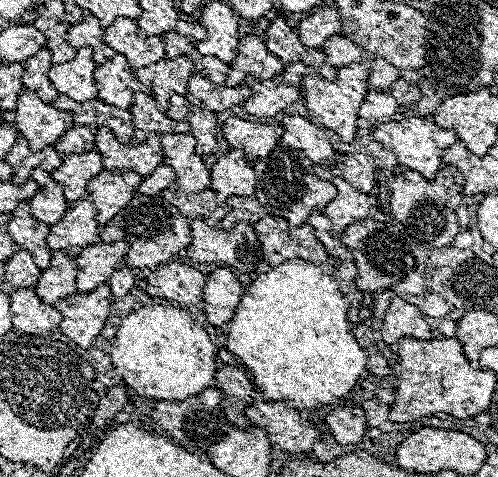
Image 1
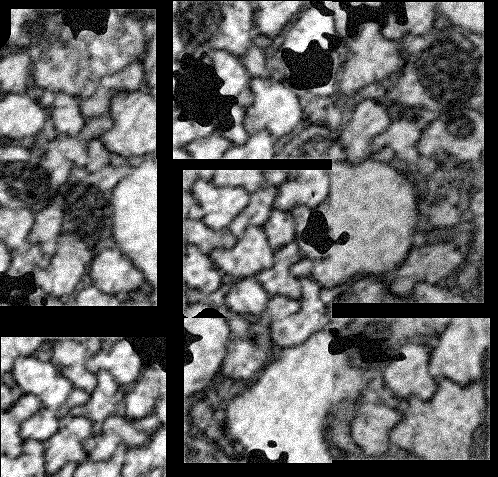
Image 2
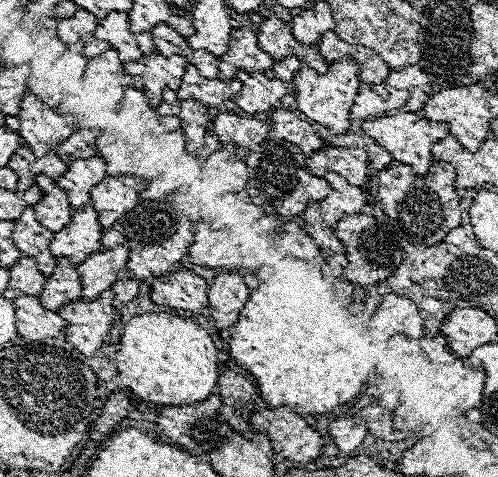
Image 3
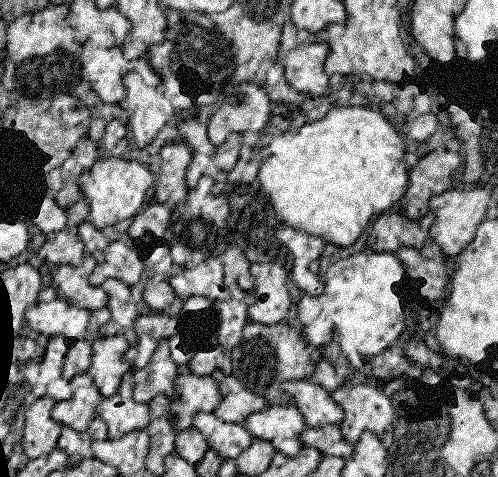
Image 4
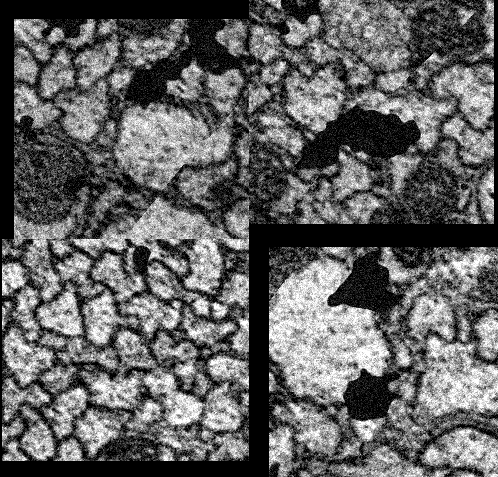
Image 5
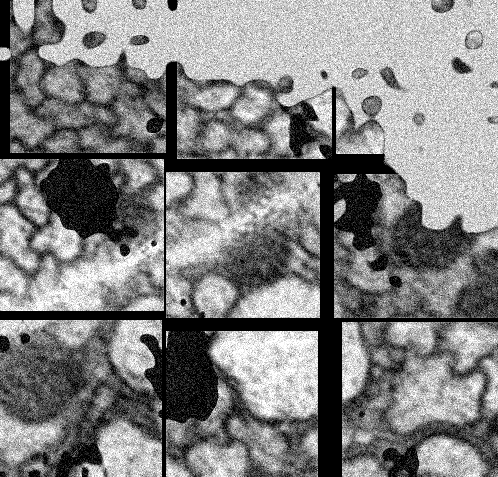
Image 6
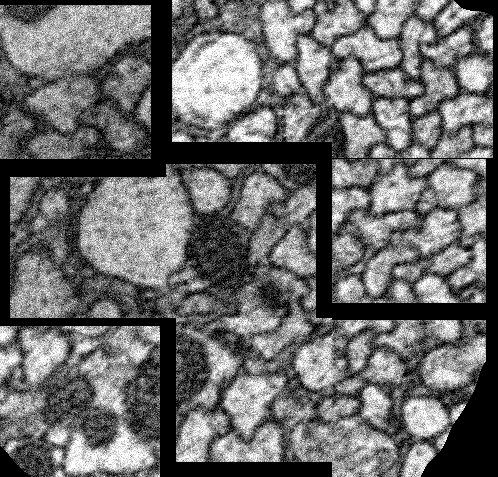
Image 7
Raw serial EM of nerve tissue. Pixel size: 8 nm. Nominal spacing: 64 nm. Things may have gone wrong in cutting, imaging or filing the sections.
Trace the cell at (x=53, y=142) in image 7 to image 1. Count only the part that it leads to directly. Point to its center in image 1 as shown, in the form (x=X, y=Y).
(x=286, y=429)

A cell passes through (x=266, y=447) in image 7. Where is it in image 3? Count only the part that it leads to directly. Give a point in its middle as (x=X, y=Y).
(x=469, y=111)

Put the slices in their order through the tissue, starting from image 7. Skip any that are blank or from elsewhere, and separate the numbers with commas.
7, 6, 4, 2, 5, 3, 1

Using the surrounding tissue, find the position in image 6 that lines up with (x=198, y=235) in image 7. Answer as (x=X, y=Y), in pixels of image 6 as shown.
(x=256, y=279)

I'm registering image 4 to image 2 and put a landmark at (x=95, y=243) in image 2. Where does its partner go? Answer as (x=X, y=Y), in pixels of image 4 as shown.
(x=287, y=255)

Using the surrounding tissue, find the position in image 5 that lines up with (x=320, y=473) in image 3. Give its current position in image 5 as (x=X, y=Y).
(x=345, y=463)

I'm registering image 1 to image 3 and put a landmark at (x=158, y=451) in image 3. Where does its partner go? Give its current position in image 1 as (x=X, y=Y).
(x=153, y=446)

